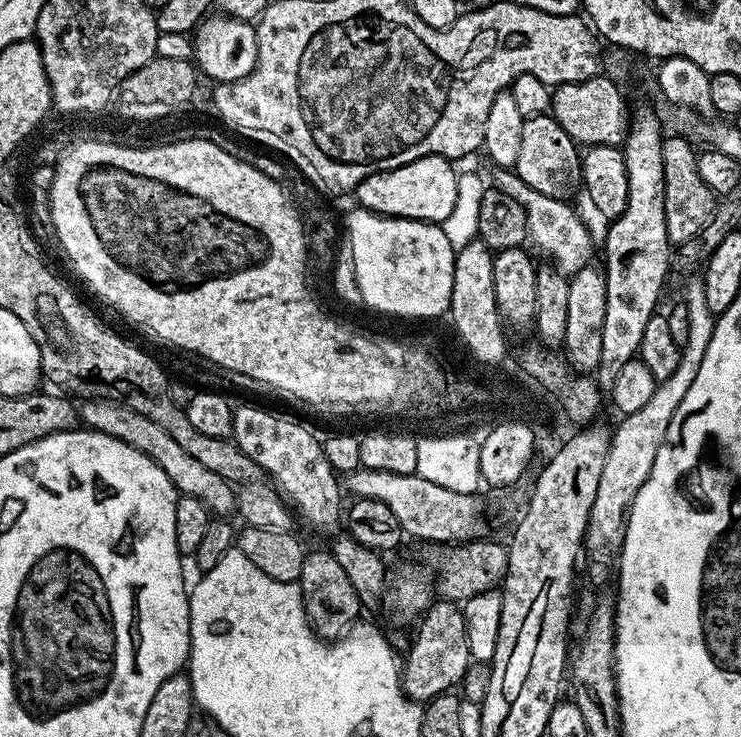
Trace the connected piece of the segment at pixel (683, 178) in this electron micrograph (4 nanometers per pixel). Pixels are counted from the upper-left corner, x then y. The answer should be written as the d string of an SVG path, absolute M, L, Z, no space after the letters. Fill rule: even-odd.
M679 134L667 135L663 142L662 160L664 176L664 206L663 212L666 218L666 232L669 245L679 246L688 240L695 239L705 225L712 218L715 211L716 194L697 174L697 151L692 148L693 143Z

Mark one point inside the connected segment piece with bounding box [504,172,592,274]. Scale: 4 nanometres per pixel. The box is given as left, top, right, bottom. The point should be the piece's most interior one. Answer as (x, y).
(551, 223)

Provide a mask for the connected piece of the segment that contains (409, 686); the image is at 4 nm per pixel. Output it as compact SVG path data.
M437 599L423 613L420 622L420 629L408 648L408 657L402 660L402 683L404 695L417 702L427 702L461 683L472 655L466 638L464 610L459 603Z

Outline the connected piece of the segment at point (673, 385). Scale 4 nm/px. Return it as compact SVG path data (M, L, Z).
M696 278L685 286L682 303L686 306L690 334L686 336L686 342L681 347L678 370L674 370L670 378L657 383L650 400L643 404L643 407L625 415L620 420L621 424L611 429L612 441L606 454L606 466L602 466L598 494L594 494L594 506L590 510L588 529L584 532L586 560L588 556L588 580L592 584L604 584L608 580L610 564L608 557L619 557L620 550L624 547L628 511L632 508L638 490L642 490L646 478L650 478L650 470L654 466L654 458L658 458L658 446L662 446L666 438L670 418L674 418L674 410L678 410L682 398L686 398L686 390L690 390L698 374L698 366L702 366L702 358L706 358L710 338L714 338L718 316L706 303L706 286L703 279Z

